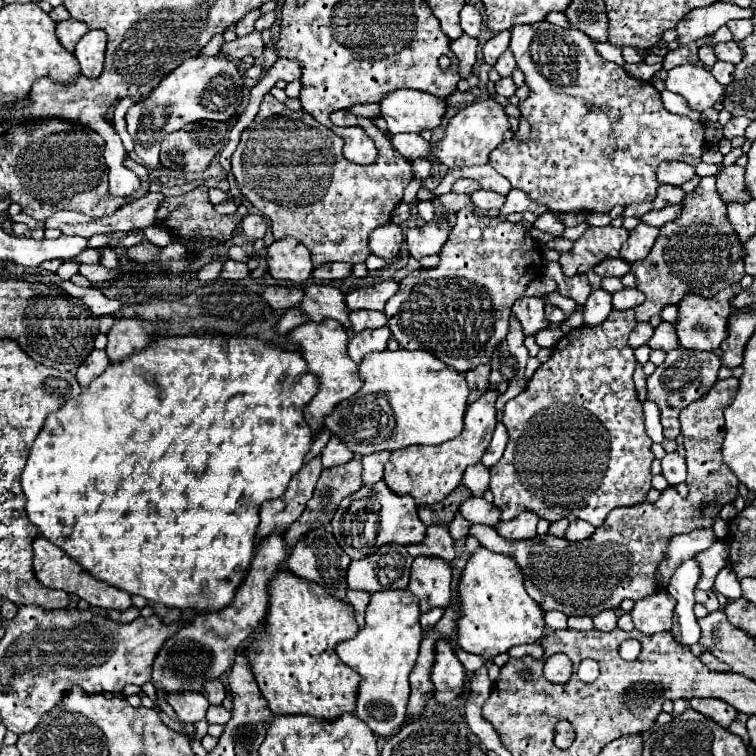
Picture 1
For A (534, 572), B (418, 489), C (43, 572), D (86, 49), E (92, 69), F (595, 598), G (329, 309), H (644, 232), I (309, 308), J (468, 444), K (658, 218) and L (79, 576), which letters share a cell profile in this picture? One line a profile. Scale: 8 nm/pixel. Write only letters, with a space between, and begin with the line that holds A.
A F
B J
C L
D E
G I
H
K

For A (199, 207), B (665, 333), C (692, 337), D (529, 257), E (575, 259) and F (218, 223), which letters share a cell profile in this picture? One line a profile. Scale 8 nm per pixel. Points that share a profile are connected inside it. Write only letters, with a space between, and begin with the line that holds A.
A F
B
C
D
E

